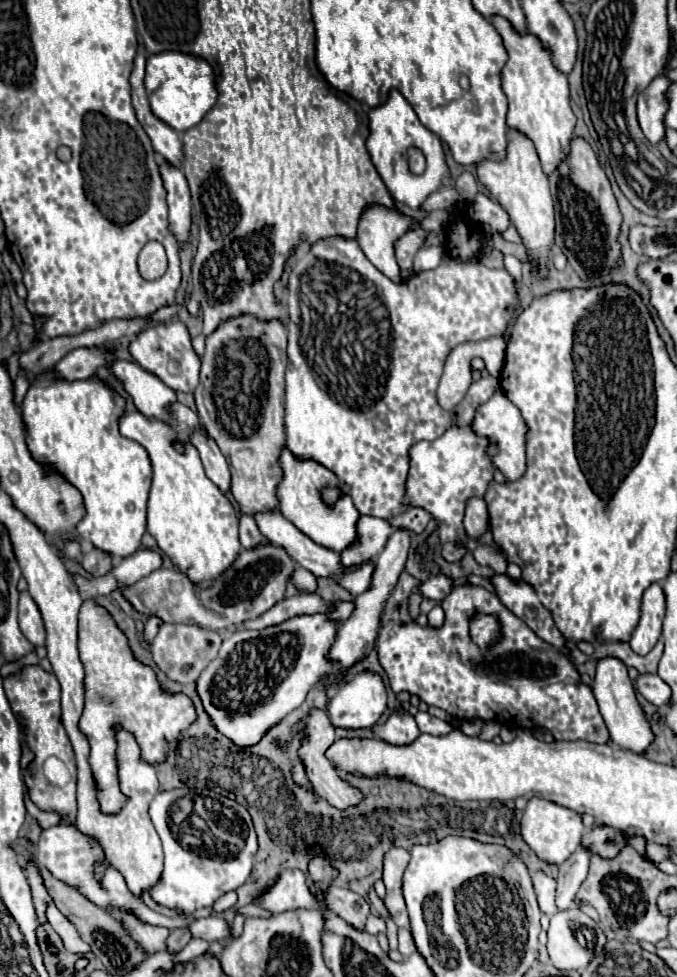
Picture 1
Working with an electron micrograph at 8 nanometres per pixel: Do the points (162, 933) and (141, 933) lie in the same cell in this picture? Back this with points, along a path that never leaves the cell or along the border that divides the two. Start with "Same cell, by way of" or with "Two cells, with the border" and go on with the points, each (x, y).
Same cell, by way of (151, 936)

